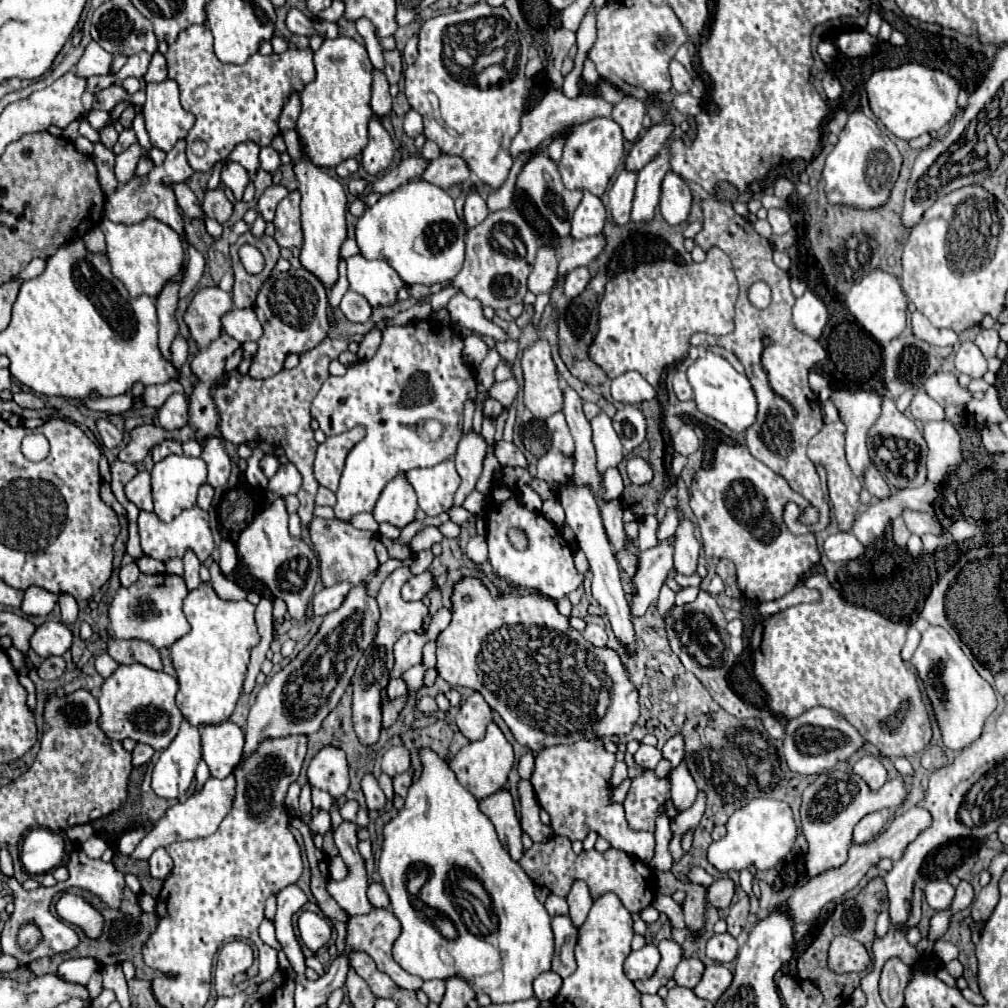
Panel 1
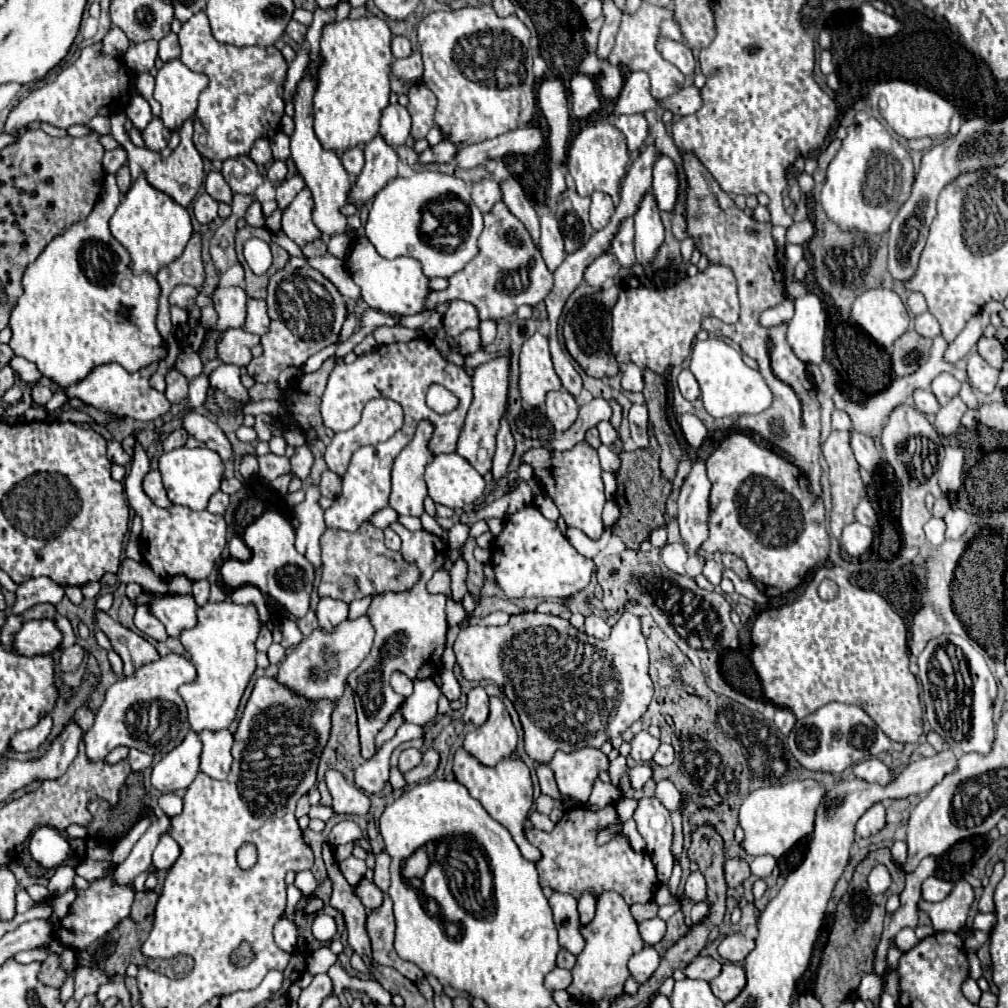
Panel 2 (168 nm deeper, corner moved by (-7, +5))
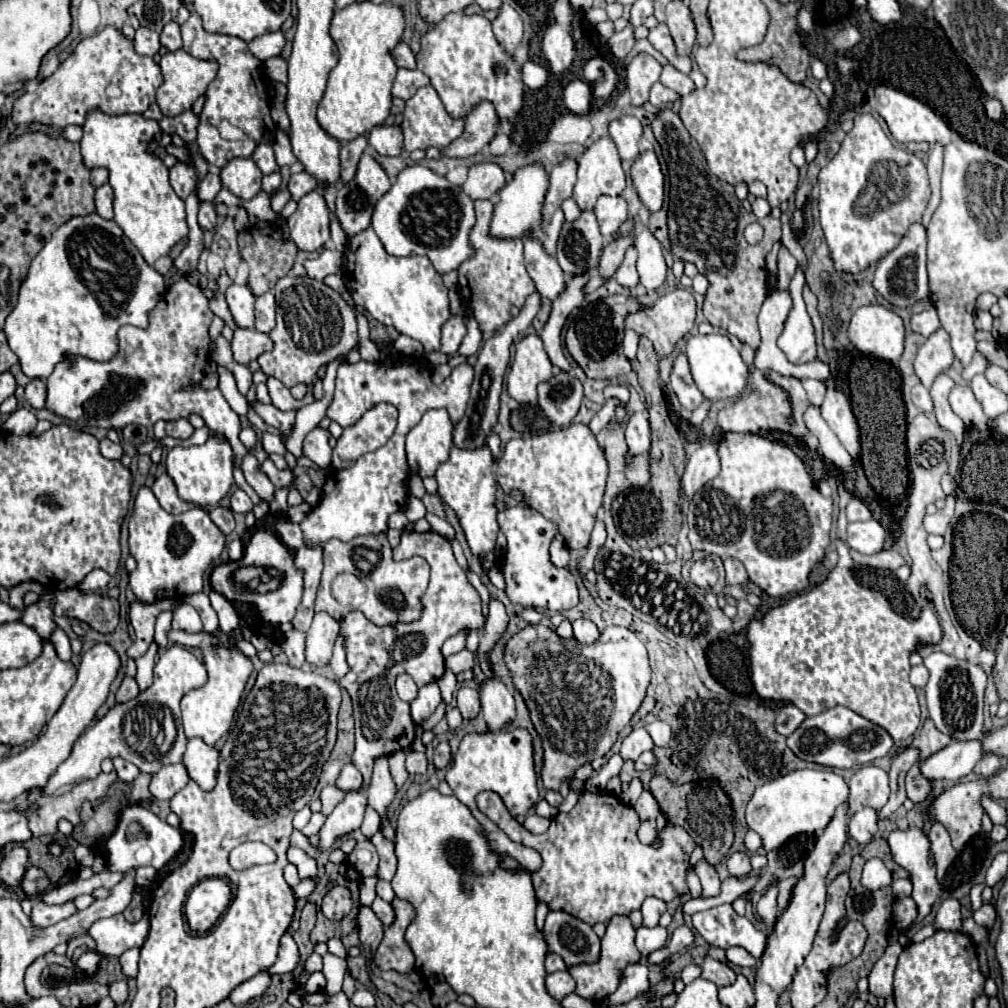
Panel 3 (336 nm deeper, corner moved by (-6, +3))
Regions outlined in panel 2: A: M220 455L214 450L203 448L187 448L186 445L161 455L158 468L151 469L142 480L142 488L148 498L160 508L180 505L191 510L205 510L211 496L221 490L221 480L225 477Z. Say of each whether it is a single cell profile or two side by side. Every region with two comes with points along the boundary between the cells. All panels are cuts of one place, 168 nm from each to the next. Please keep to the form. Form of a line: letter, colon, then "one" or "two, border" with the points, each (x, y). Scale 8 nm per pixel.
A: two, border (157, 469), (166, 495), (172, 505)

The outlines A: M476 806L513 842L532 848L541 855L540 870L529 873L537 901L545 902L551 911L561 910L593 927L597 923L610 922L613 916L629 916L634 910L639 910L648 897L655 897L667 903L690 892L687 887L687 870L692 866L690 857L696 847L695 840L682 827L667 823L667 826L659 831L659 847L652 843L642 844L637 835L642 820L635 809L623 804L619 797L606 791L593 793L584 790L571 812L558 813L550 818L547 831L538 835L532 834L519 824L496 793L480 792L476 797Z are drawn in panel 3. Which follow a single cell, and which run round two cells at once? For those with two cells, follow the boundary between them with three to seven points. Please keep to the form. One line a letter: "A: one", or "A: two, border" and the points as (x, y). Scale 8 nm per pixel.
A: one

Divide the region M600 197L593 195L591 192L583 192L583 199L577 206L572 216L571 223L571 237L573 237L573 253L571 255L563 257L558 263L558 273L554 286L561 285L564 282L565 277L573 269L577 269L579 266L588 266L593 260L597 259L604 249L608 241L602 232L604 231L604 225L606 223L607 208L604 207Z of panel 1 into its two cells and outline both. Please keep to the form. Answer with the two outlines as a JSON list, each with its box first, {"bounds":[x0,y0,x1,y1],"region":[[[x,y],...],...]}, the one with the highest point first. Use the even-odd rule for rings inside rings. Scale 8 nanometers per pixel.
[{"bounds":[570,192,608,240],"region":[[[583,192],[583,199],[572,216],[570,235],[574,240],[598,236],[604,231],[608,211],[599,198]]]},{"bounds":[554,234,608,286],"region":[[[604,234],[573,240],[573,253],[563,257],[558,263],[558,273],[554,286],[562,286],[565,277],[573,269],[577,269],[579,266],[588,266],[593,260],[597,259],[606,249],[607,243],[608,241]]]}]

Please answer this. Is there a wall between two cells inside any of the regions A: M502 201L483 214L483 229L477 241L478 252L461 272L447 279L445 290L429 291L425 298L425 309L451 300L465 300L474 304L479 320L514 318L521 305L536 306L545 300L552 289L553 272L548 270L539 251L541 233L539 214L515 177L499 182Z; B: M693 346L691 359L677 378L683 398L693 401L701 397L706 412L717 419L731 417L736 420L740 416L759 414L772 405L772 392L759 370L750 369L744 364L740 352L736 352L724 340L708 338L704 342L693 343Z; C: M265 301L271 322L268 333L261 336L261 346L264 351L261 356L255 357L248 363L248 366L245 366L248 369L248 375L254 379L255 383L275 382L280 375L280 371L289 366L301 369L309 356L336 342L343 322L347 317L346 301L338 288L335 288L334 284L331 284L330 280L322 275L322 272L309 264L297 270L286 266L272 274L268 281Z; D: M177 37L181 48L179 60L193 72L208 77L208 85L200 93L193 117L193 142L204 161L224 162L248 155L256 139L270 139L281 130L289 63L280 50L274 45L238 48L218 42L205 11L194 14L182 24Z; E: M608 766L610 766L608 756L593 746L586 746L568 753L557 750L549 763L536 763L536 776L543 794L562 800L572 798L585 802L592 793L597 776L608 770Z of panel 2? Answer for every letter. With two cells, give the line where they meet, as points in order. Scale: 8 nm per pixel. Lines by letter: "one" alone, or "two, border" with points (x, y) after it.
A: two, border (503, 201), (521, 222), (538, 243)
B: two, border (687, 364), (689, 371), (699, 385), (701, 396)
C: one
D: one
E: two, border (549, 763), (548, 766), (553, 774), (557, 790), (565, 797)

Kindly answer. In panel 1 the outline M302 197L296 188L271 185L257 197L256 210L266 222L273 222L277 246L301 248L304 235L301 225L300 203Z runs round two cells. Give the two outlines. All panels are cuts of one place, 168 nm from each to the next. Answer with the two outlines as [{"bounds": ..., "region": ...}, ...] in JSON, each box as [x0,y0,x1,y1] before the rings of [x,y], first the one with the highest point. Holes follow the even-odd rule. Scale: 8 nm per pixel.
[{"bounds":[256,184,291,222],"region":[[[273,184],[267,189],[264,189],[264,192],[257,197],[256,210],[258,210],[258,214],[261,214],[266,222],[272,222],[278,203],[287,197],[289,192],[291,192],[289,187],[279,184]]]},{"bounds":[273,188,304,248],"region":[[[296,188],[291,189],[289,195],[279,203],[273,218],[275,239],[277,246],[282,248],[301,248],[304,235],[301,225],[300,203],[302,197]]]}]

